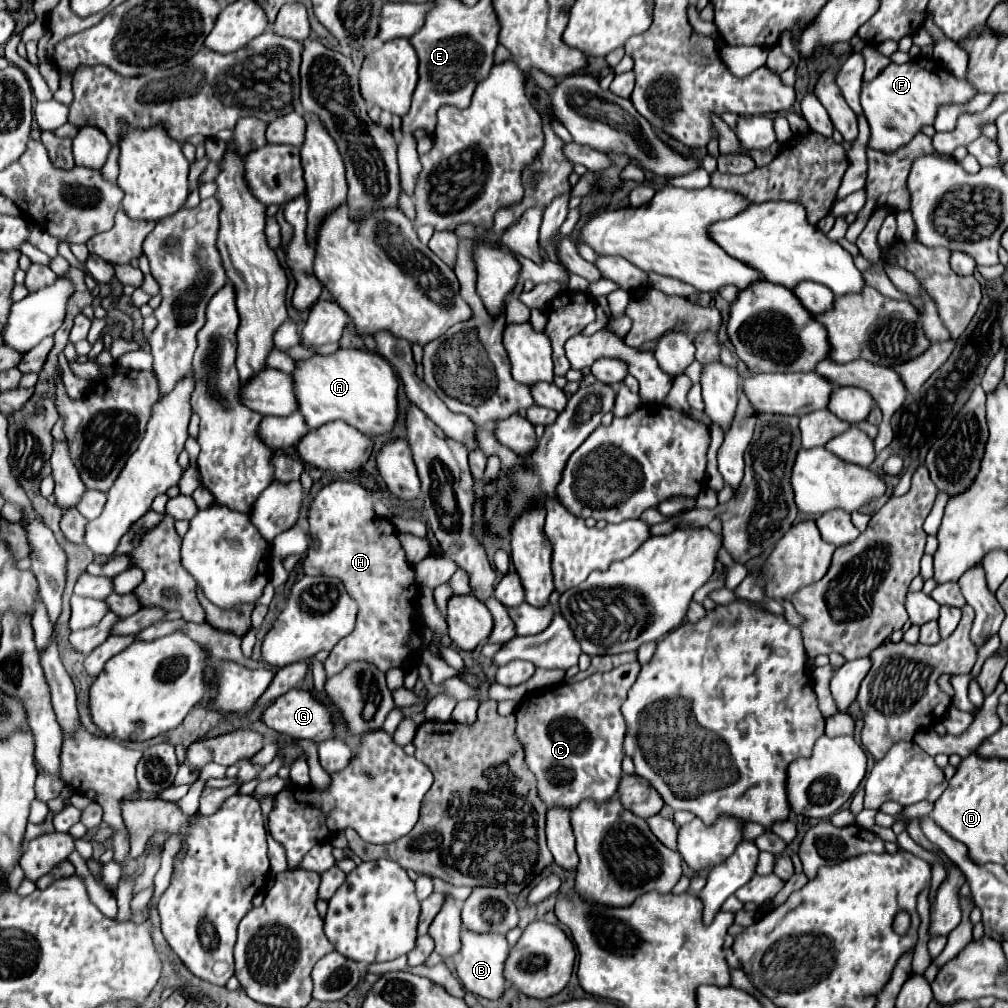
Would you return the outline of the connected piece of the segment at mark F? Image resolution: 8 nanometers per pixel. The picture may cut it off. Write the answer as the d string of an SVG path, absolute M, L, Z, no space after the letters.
M915 58L905 64L889 64L873 82L865 84L861 90L861 106L865 118L871 126L869 148L893 152L901 144L907 144L925 124L933 124L937 106L951 102L967 102L977 92L969 82L955 78L951 72L945 72L941 64L931 58Z

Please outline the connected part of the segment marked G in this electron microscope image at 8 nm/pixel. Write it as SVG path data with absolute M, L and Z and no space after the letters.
M289 690L287 694L279 696L265 712L263 712L263 722L281 732L281 734L287 734L291 738L297 738L297 740L313 740L313 742L323 742L323 740L329 740L333 736L333 712L327 704L319 702L311 692L305 692L305 690Z

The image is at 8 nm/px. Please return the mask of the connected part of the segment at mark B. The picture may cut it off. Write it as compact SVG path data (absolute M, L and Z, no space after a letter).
M463 930L461 932L461 950L457 954L455 968L457 968L457 974L459 974L465 990L479 994L483 998L491 998L491 1000L499 998L505 990L503 962L505 962L507 952L509 952L509 944L503 934L497 934L497 932L477 934L471 930Z

